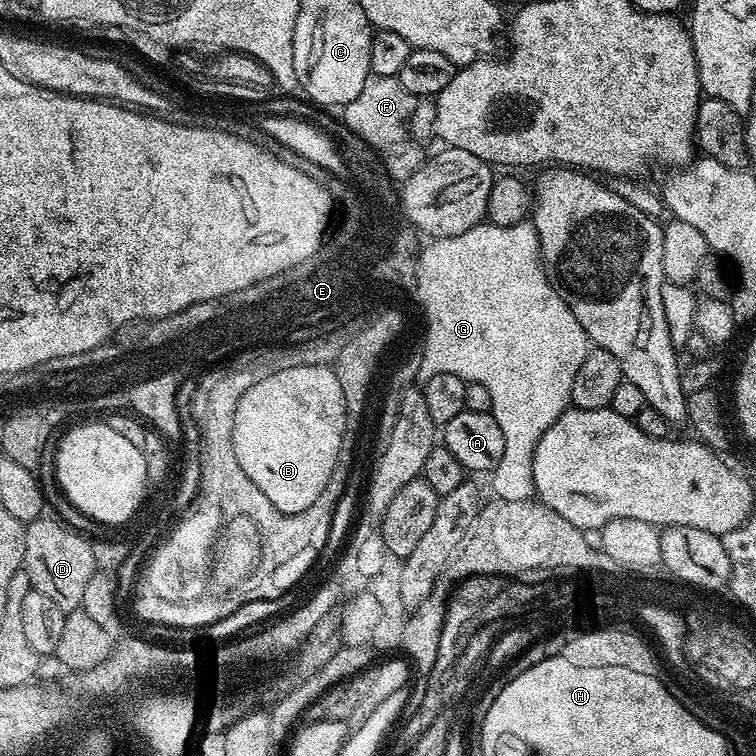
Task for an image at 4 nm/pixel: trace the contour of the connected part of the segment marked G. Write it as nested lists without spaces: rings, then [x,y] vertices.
[[[481,222],[474,225],[470,230],[466,230],[464,234],[454,234],[453,236],[441,236],[428,242],[421,252],[415,257],[415,261],[420,264],[420,296],[424,296],[424,304],[428,304],[428,324],[426,325],[426,331],[422,336],[422,345],[424,344],[424,350],[419,353],[418,358],[424,361],[424,370],[418,374],[421,381],[434,378],[434,374],[458,374],[458,378],[462,378],[468,384],[477,384],[478,386],[486,386],[486,391],[490,393],[490,402],[492,403],[492,416],[498,422],[498,427],[502,430],[502,439],[506,442],[506,450],[502,454],[502,462],[498,462],[498,466],[490,474],[490,480],[492,480],[492,488],[494,491],[495,499],[498,500],[526,500],[533,495],[534,489],[532,487],[532,463],[534,462],[534,450],[538,446],[538,442],[542,438],[542,434],[546,434],[546,430],[550,430],[550,426],[556,421],[560,415],[566,411],[569,407],[572,399],[572,387],[574,386],[574,378],[578,374],[578,370],[582,370],[582,362],[586,362],[588,353],[590,351],[590,341],[586,330],[582,330],[582,322],[578,322],[578,318],[574,318],[574,314],[570,310],[570,306],[560,296],[560,293],[552,287],[552,283],[548,280],[547,274],[544,273],[544,264],[540,260],[540,243],[538,242],[538,234],[536,229],[532,227],[531,223],[523,222],[515,224],[514,226],[494,226],[487,222]]]

